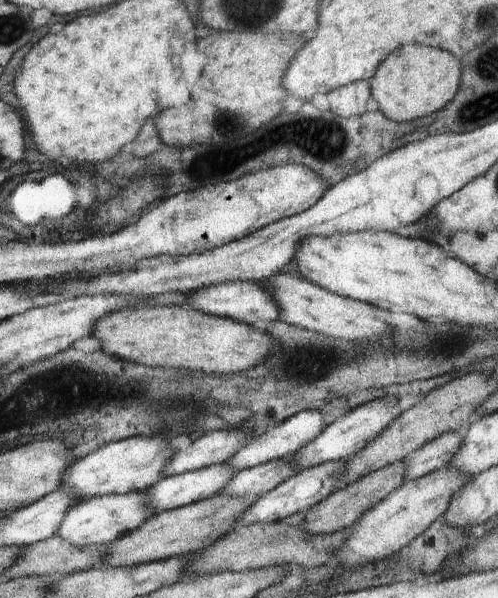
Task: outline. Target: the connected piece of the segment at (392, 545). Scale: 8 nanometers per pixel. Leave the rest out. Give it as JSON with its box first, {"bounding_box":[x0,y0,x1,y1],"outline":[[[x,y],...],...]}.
{"bounding_box":[337,465,469,568],"outline":[[[450,465],[422,477],[406,480],[350,527],[351,535],[339,552],[337,562],[353,568],[393,555],[420,535],[433,521],[444,517],[449,508],[449,501],[469,479],[468,474]]]}

